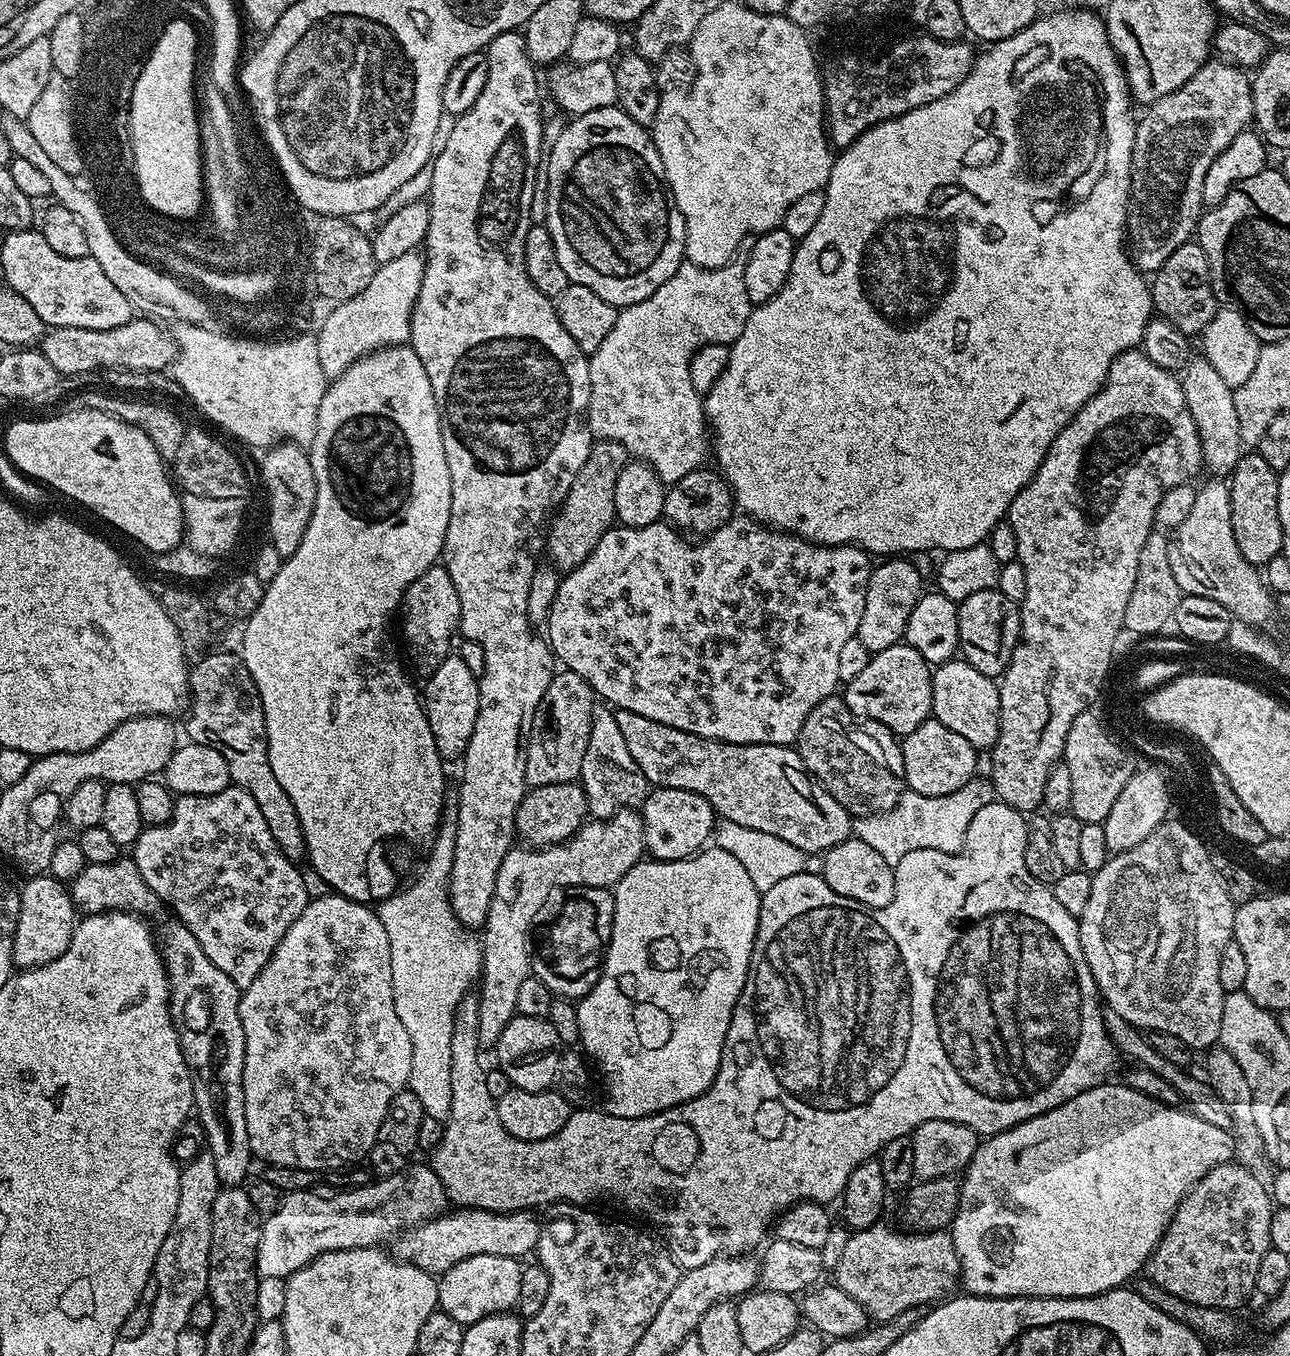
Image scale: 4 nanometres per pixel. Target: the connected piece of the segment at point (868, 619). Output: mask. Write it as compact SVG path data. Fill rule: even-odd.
M884 558L872 569L870 582L866 586L866 606L862 606L862 622L858 622L855 634L869 654L901 643L906 622L910 622L910 613L914 611L914 606L918 606L922 595L922 572L912 560L908 560L911 559Z

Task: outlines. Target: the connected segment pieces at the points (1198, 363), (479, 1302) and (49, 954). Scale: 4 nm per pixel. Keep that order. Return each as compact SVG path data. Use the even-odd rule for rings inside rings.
M1193 358L1184 369L1180 381L1186 394L1186 406L1194 418L1194 426L1200 435L1200 455L1205 469L1212 471L1216 478L1227 477L1240 461L1242 445L1238 434L1238 414L1234 411L1232 388L1222 382L1218 370L1203 358Z
M478 1254L474 1258L466 1258L466 1262L458 1262L450 1270L446 1270L439 1277L436 1289L438 1298L436 1299L439 1311L450 1314L454 1322L465 1326L478 1322L482 1318L492 1316L496 1312L507 1312L515 1309L518 1302L518 1290L522 1283L522 1267L520 1260L506 1258L505 1256L495 1256L494 1254Z
M51 874L29 876L19 889L20 913L14 934L12 963L17 969L31 970L54 962L66 954L66 946L72 941L72 931L78 923L78 909L72 902L69 885L55 880Z

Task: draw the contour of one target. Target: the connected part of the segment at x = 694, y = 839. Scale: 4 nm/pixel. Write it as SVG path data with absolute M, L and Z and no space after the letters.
M653 787L643 802L642 819L644 847L651 859L687 860L697 855L709 843L718 817L706 798L690 790Z

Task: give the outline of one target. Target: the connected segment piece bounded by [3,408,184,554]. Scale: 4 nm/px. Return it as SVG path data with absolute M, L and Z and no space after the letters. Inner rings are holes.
M96 409L64 410L61 416L49 420L20 420L10 425L3 451L25 475L85 504L106 523L149 548L150 553L170 551L182 544L181 497L169 469L164 469L166 460L135 424Z

